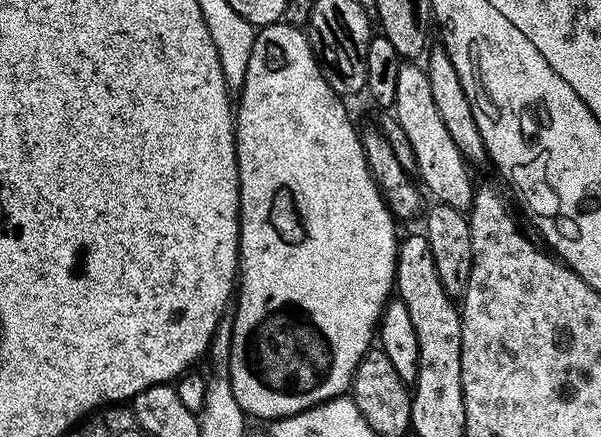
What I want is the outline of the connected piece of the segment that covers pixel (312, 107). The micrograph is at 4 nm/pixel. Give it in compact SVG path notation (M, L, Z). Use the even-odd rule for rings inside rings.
M285 23L263 26L256 34L254 51L250 51L250 67L246 67L246 79L244 88L239 90L238 104L234 109L234 128L236 131L236 167L240 171L240 252L238 254L238 297L240 302L236 305L236 318L232 321L232 346L228 349L228 366L226 372L228 378L232 380L234 387L234 399L238 399L238 407L242 407L249 418L268 417L267 419L279 419L281 417L293 417L307 409L313 409L315 405L321 405L323 401L333 401L336 397L345 396L351 390L352 377L356 374L356 368L360 366L360 361L368 352L374 341L374 334L377 332L382 312L390 300L390 294L394 289L396 279L396 251L398 248L398 236L396 237L397 222L392 213L384 203L384 194L376 186L376 180L370 175L368 164L364 158L364 146L358 136L358 129L352 126L352 121L348 118L348 109L343 105L341 98L326 83L324 73L320 70L320 62L316 59L316 54L312 51L312 45L308 41L303 28Z

